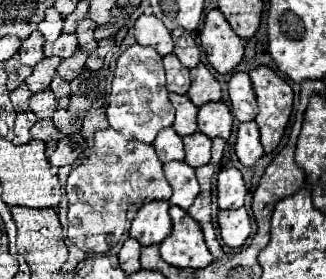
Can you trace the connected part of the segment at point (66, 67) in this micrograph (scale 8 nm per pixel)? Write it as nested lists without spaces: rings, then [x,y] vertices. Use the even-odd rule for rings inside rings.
[[[76,51],[72,57],[68,57],[68,59],[62,59],[62,61],[60,61],[60,65],[58,65],[58,69],[56,69],[56,75],[58,75],[58,77],[62,77],[64,81],[72,81],[72,79],[80,73],[80,69],[84,67],[86,59],[88,59],[88,55],[86,55],[86,53]]]

